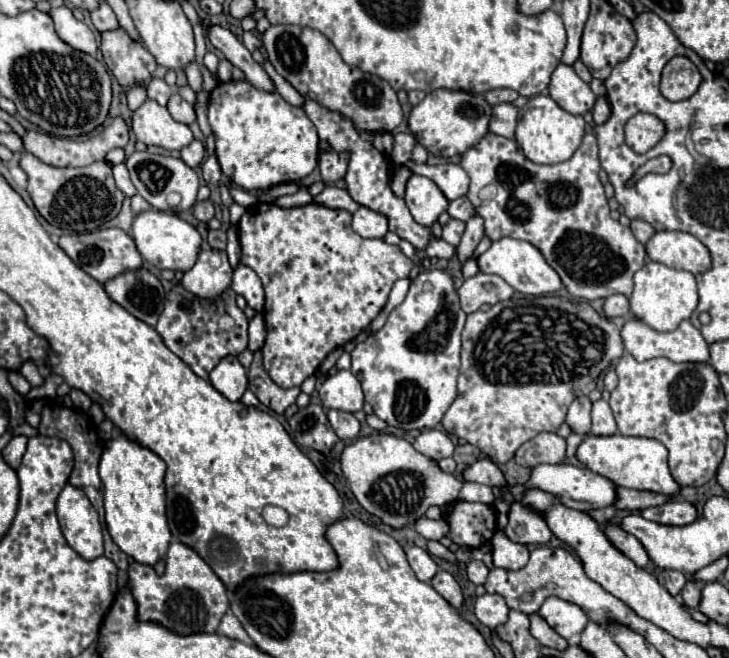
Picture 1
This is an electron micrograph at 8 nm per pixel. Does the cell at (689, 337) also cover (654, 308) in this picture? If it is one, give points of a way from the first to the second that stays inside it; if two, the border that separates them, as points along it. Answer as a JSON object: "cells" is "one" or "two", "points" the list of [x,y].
{"cells":"two","points":[[630,316],[643,320],[648,326],[660,332],[676,330],[682,320],[690,319]]}

